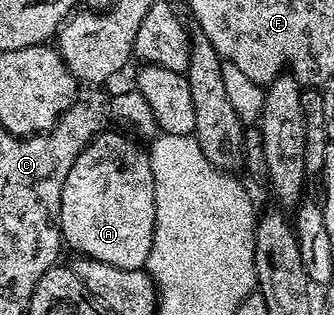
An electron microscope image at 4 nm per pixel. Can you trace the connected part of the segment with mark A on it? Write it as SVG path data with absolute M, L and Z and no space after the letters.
M101 132L74 160L70 176L62 188L60 233L63 241L77 255L114 264L114 268L143 270L147 267L156 227L156 201L154 200L154 172L150 168L145 147L137 144L123 132Z

